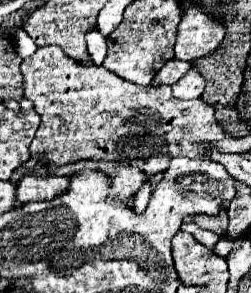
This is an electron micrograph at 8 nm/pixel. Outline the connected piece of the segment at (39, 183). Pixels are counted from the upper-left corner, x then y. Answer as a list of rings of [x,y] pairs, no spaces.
[[[27,175],[17,183],[17,199],[21,205],[29,201],[49,201],[69,189],[69,177]]]

